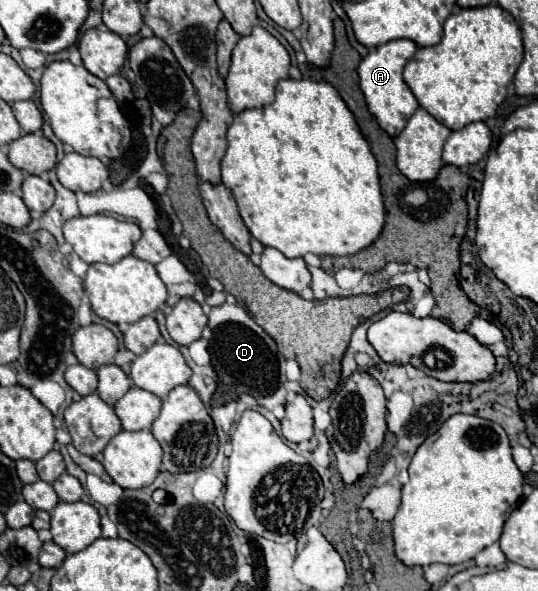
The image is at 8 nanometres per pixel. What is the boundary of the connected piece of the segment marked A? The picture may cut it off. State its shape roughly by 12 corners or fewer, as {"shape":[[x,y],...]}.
{"shape":[[395,39],[357,67],[369,113],[391,137],[419,107],[401,77],[417,45]]}

